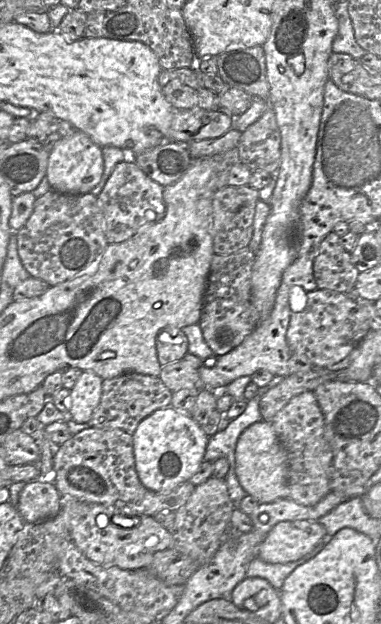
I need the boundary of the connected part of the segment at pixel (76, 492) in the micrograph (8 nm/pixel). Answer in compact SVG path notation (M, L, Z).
M86 428L60 445L53 458L54 485L61 496L112 507L115 515L154 516L161 511L177 511L195 487L183 482L168 492L154 492L140 482L133 453L132 434L120 429Z

